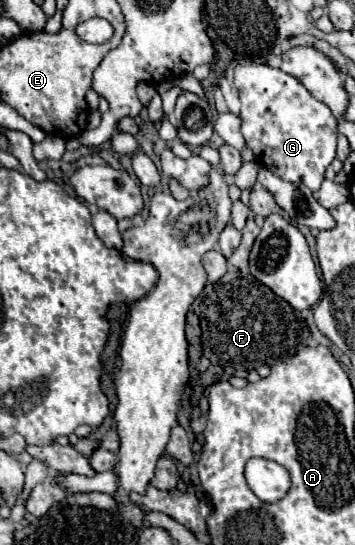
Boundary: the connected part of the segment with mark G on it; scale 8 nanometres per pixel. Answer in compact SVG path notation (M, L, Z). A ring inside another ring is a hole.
M266 63L238 65L234 85L242 101L240 131L260 165L284 181L302 183L312 191L320 189L324 173L336 157L338 121L330 109L314 99L296 77Z

